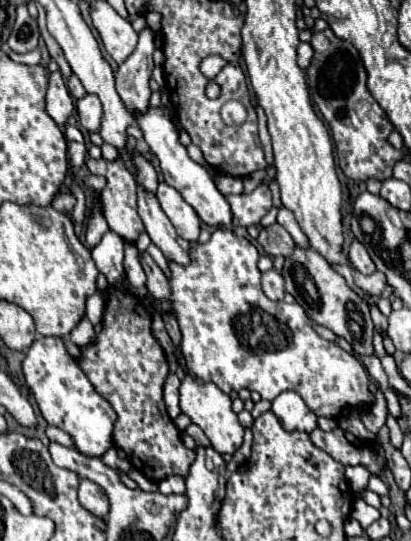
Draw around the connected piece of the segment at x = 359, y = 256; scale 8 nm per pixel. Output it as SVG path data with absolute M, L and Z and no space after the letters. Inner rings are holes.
M353 241L351 243L351 247L349 247L349 261L351 261L353 269L357 269L363 275L375 273L375 263L371 261L367 249L359 241Z

